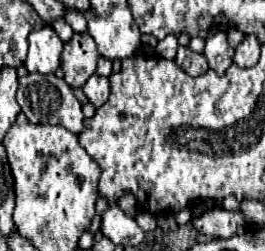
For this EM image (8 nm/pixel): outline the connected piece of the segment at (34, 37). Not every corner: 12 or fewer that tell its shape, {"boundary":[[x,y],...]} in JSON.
{"boundary":[[50,27],[28,35],[26,69],[54,73],[62,39]]}

